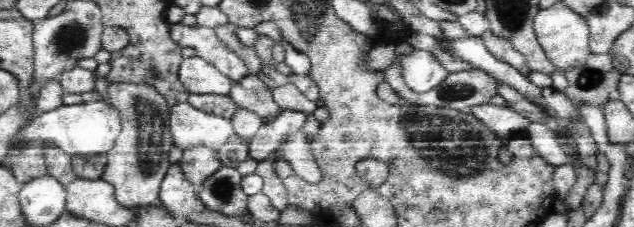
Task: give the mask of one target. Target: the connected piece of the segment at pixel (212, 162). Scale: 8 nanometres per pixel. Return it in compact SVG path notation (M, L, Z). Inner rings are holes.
M195 146L183 152L183 158L178 164L185 173L187 180L199 188L209 176L222 168L218 150L207 149L206 146Z

